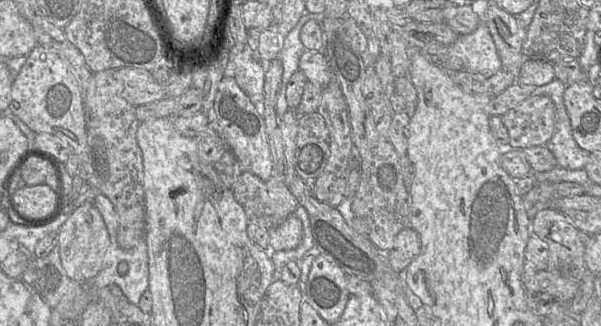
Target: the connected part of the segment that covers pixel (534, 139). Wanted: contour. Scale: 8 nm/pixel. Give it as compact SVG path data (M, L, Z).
M537 95L521 102L501 117L508 131L510 148L545 146L555 131L556 107L550 97Z

